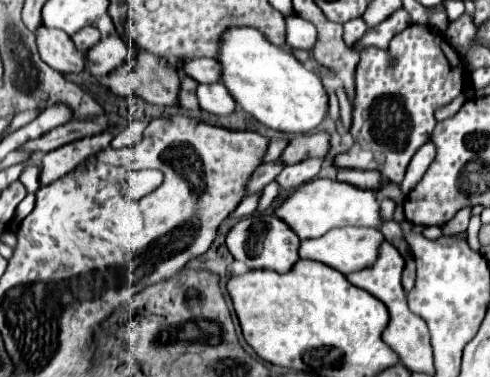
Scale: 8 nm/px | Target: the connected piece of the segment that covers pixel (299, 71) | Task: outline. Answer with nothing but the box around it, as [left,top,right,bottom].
[218,27,328,135]

